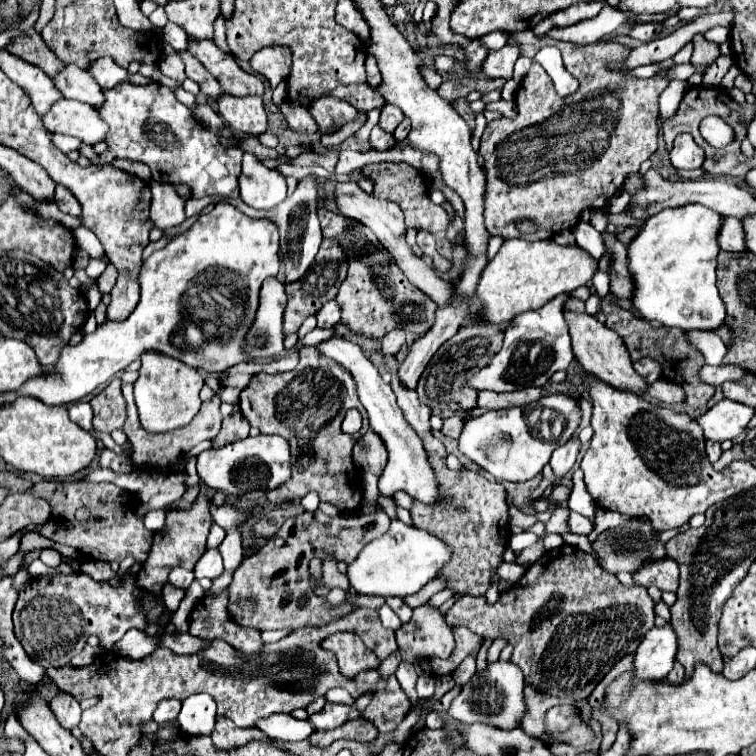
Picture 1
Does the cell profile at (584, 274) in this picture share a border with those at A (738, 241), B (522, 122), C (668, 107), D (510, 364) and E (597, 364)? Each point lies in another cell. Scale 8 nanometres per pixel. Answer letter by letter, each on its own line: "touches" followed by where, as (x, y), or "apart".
A: apart
B: touches (527, 240)
C: apart
D: touches (536, 308)
E: apart

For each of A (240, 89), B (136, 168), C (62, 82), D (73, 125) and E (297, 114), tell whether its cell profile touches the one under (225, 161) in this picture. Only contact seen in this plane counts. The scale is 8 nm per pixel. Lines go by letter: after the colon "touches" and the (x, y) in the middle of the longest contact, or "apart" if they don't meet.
A: apart
B: touches (138, 161)
C: touches (104, 100)
D: touches (105, 122)
E: apart

